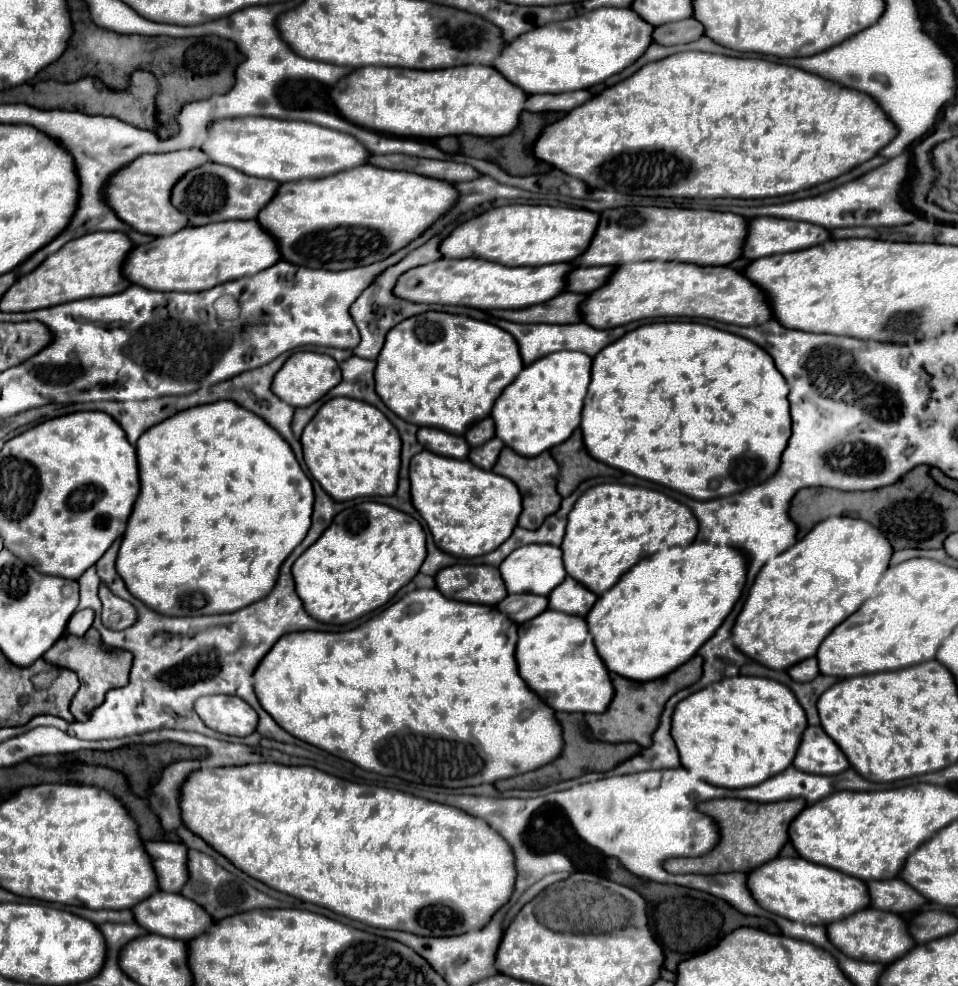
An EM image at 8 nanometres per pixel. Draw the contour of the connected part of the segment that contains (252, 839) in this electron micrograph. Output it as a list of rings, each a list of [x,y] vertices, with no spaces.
[[[266,762],[266,764],[226,766],[226,768],[208,768],[208,770],[192,772],[182,786],[180,804],[182,804],[184,824],[200,838],[204,838],[208,844],[212,844],[212,848],[218,848],[220,854],[224,854],[232,864],[236,864],[236,868],[240,868],[248,876],[264,882],[274,890],[290,894],[298,900],[318,904],[322,908],[328,908],[352,920],[360,920],[374,928],[404,930],[418,936],[460,936],[466,932],[476,932],[492,920],[492,916],[510,900],[514,892],[514,884],[516,884],[514,850],[510,848],[510,844],[506,844],[506,840],[498,832],[494,832],[494,828],[484,824],[484,820],[480,820],[478,816],[394,788],[348,782],[338,776],[316,770],[312,766],[280,766]]]

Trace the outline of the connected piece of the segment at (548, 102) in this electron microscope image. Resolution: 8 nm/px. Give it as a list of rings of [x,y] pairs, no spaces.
[[[588,90],[584,92],[570,92],[570,94],[536,94],[530,95],[526,102],[526,110],[534,113],[546,112],[570,112],[584,102],[588,102],[592,94]]]

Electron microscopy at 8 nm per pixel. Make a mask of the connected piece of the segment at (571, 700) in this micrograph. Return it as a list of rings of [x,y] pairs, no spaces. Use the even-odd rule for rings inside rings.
[[[546,610],[524,622],[518,636],[516,662],[520,676],[550,708],[556,712],[604,712],[608,708],[614,688],[584,618]]]

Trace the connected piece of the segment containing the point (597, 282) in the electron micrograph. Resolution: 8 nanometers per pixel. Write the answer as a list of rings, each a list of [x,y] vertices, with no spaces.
[[[578,266],[576,270],[570,272],[568,276],[568,292],[580,292],[580,294],[590,294],[598,290],[600,286],[606,284],[606,280],[612,276],[616,268],[612,266],[594,266],[594,268],[582,268]]]

